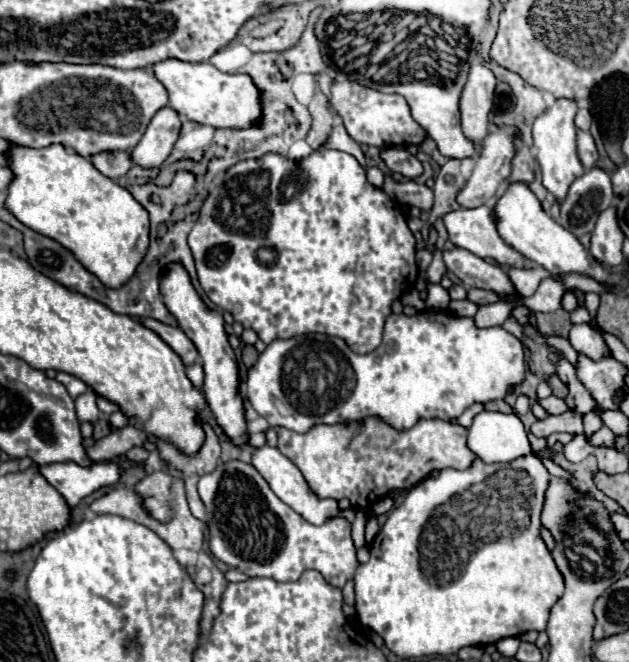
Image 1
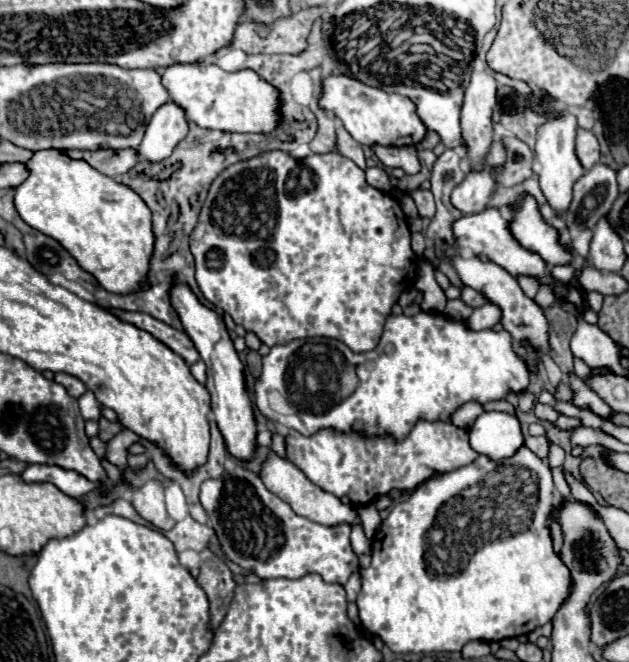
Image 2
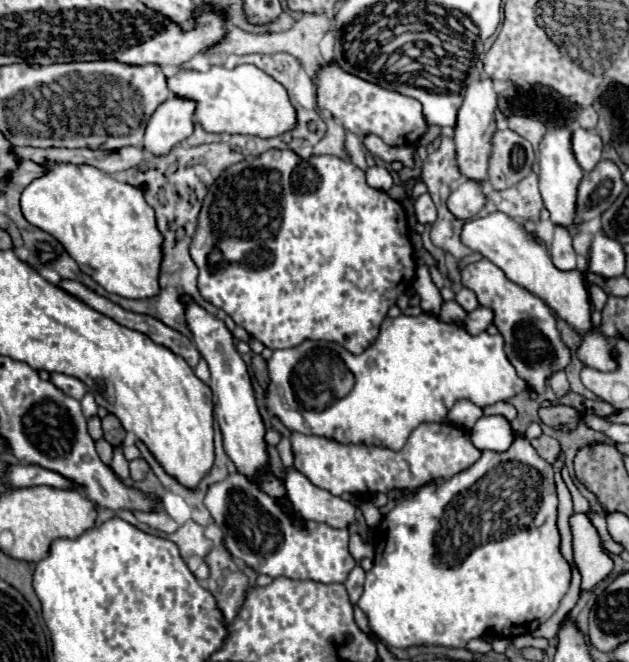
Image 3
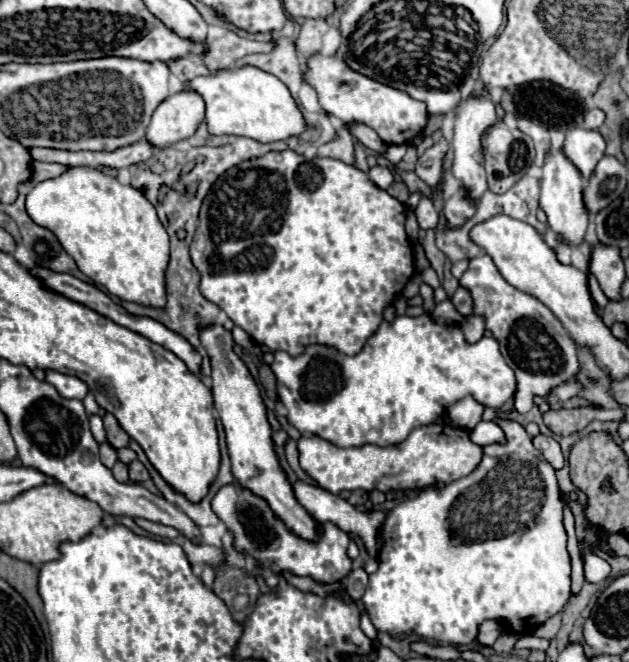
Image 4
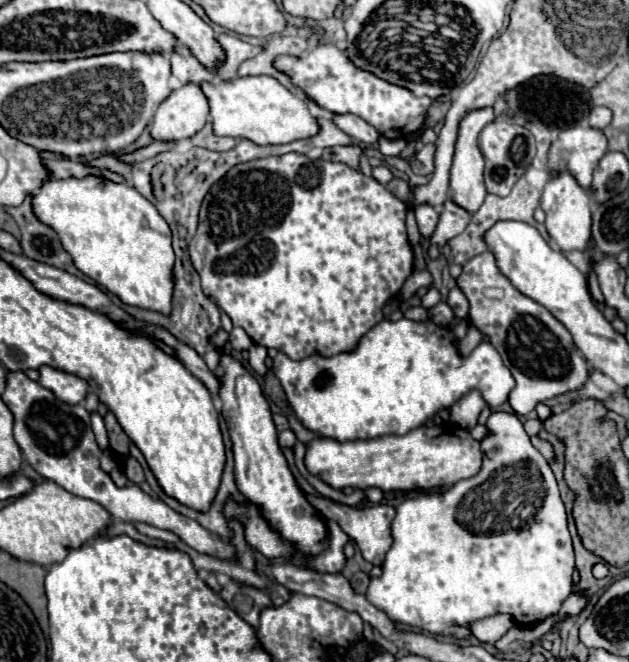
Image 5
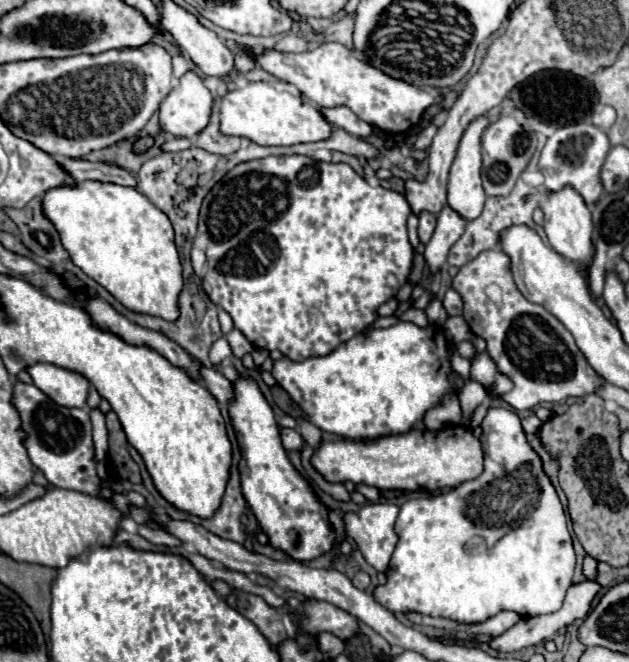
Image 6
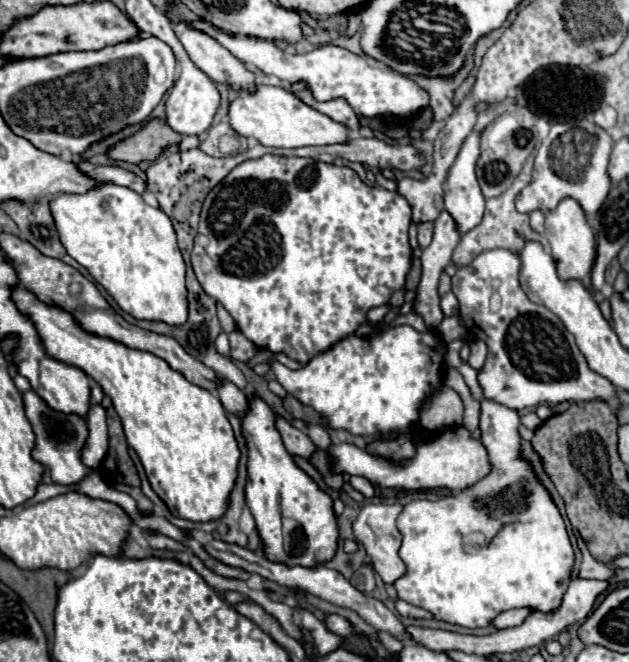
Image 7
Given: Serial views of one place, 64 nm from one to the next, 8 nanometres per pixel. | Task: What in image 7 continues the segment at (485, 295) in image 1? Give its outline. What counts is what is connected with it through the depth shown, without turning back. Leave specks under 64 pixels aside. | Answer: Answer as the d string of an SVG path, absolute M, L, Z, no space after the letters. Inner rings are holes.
M448 292L442 300L440 300L440 308L444 312L444 316L456 316L458 314L458 300L452 292Z

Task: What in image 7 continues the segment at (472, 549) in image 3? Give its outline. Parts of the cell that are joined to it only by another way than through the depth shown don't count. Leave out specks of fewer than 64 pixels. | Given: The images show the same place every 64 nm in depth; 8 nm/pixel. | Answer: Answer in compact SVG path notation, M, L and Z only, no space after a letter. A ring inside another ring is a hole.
M482 398L480 430L494 470L458 496L446 496L436 502L412 500L398 516L398 530L404 536L400 558L406 562L408 572L394 584L394 588L402 600L432 612L436 620L464 628L484 628L492 624L500 612L510 608L530 606L534 610L552 612L560 606L570 584L574 550L564 520L548 490L534 476L530 464L520 458L518 426L520 416L516 410Z

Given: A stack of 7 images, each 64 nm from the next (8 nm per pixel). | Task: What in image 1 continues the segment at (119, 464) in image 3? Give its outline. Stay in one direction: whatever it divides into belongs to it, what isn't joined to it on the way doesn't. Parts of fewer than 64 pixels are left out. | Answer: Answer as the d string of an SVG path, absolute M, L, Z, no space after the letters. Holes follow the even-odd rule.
M129 424L121 429L112 429L112 432L102 438L96 440L96 444L92 448L86 448L88 457L92 461L116 460L120 456L124 456L134 446L142 446L146 442L146 434L138 430L133 424Z

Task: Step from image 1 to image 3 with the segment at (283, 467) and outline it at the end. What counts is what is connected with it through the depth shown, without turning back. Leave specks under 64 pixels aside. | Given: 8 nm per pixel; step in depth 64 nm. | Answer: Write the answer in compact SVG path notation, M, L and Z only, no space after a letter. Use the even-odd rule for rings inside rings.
M288 470L284 486L288 500L304 520L324 522L332 528L348 528L350 524L356 524L356 508L350 502L314 486L298 470Z

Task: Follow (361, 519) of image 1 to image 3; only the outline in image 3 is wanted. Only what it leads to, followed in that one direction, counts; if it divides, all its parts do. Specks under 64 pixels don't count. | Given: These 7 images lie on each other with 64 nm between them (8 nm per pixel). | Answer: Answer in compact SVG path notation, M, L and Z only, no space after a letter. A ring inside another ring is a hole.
M352 534L352 536L350 536L350 554L354 556L356 562L360 562L360 560L366 558L366 556L370 556L372 550L374 550L374 548L372 548L368 542L364 542L358 534Z

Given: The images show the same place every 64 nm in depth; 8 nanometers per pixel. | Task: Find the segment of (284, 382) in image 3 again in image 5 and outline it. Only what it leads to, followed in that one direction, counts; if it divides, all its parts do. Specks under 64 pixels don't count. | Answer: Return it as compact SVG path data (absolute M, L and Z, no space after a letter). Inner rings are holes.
M408 318L398 322L382 320L360 338L360 344L352 352L330 358L314 354L294 362L280 352L274 358L272 372L280 380L302 424L340 442L370 440L388 434L402 436L428 422L438 410L452 406L472 388L482 392L488 406L500 406L514 388L514 378L504 368L492 344L482 342L464 358L448 328L432 320L414 322Z

